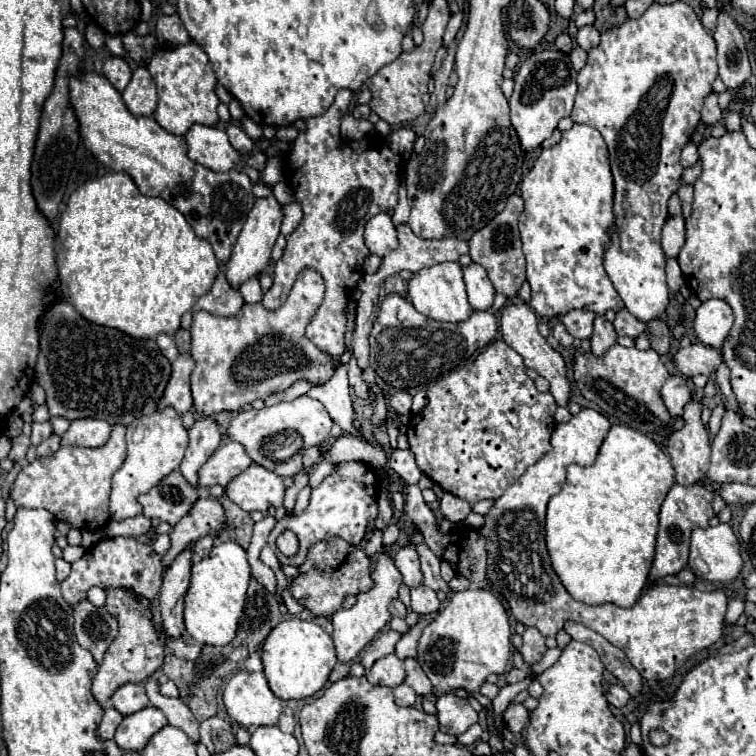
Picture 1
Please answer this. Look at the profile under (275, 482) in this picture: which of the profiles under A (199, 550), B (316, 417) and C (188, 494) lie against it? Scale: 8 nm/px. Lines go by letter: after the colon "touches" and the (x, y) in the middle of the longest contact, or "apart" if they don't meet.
A: apart
B: touches (267, 469)
C: apart

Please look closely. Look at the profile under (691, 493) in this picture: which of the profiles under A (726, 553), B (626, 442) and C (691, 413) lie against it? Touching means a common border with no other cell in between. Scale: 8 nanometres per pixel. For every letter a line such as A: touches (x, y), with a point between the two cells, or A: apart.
A: touches (689, 542)
B: touches (657, 531)
C: touches (685, 484)

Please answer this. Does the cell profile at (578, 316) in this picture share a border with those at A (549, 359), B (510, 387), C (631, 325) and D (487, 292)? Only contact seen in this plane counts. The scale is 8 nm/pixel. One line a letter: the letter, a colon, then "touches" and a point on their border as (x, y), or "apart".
A: apart
B: apart
C: apart
D: apart

